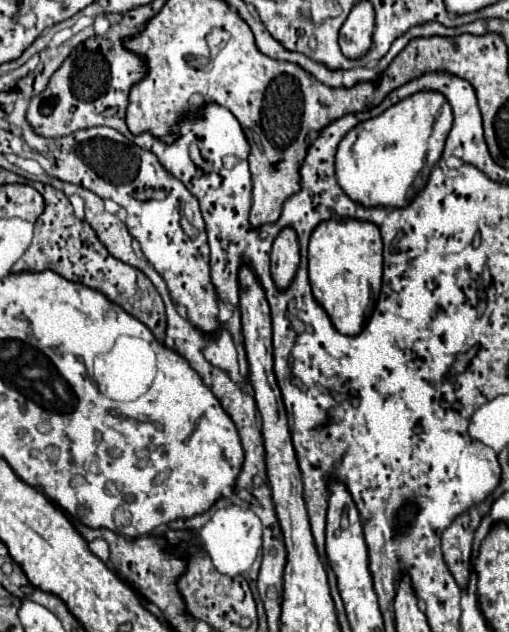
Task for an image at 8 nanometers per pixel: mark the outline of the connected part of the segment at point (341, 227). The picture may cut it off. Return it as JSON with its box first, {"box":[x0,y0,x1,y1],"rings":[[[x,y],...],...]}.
{"box":[309,219,383,335],"rings":[[[329,219],[317,225],[309,241],[309,283],[315,301],[343,335],[359,335],[375,309],[381,291],[383,243],[373,223],[355,219]]]}

